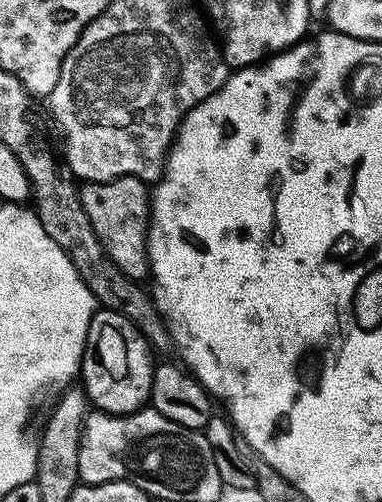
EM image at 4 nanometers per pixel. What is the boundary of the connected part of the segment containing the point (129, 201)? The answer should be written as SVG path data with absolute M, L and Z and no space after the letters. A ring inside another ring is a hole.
M117 177L114 181L88 181L81 186L84 215L96 231L96 239L114 266L132 281L141 282L150 271L146 255L146 233L150 230L150 198L147 182L139 177Z

